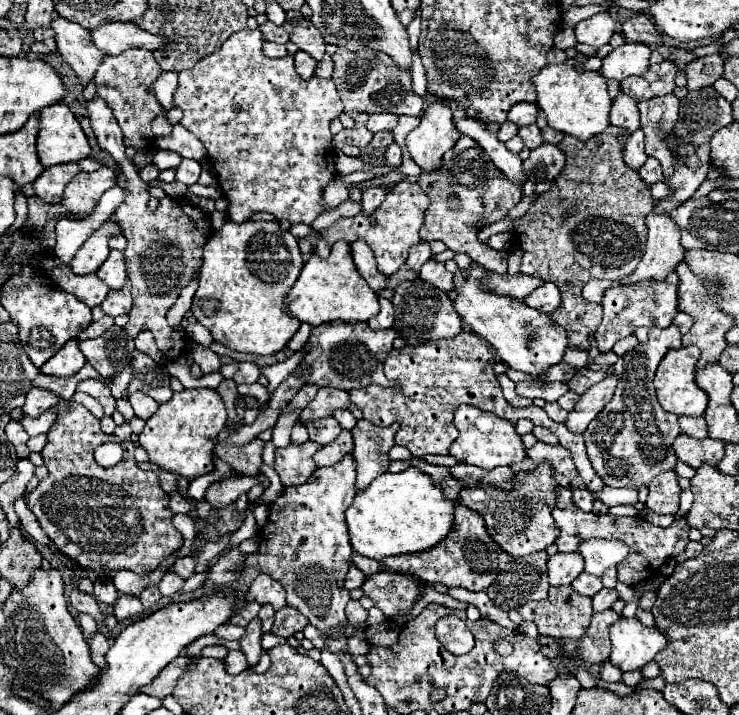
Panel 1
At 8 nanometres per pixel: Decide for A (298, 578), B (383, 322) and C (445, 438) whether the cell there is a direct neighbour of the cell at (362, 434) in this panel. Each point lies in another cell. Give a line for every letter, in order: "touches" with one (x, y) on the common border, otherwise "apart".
A: touches (355, 472)
B: apart
C: touches (383, 427)

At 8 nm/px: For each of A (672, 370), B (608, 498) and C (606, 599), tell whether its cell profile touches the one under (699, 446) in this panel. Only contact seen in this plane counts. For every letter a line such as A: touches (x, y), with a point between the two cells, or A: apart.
A: apart
B: apart
C: apart

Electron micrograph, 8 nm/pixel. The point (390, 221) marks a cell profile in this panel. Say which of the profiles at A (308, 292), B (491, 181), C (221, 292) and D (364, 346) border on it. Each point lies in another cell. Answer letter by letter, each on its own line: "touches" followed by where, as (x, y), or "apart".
A: touches (329, 250)
B: touches (425, 210)
C: touches (300, 249)
D: apart

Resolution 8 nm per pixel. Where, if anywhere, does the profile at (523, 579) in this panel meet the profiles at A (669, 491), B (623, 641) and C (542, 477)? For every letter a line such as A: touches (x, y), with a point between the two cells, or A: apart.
A: apart
B: apart
C: touches (528, 554)

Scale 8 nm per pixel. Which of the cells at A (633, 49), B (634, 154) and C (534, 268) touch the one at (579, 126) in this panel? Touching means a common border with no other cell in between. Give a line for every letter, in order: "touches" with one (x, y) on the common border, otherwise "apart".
A: touches (601, 75)
B: apart
C: touches (589, 138)

